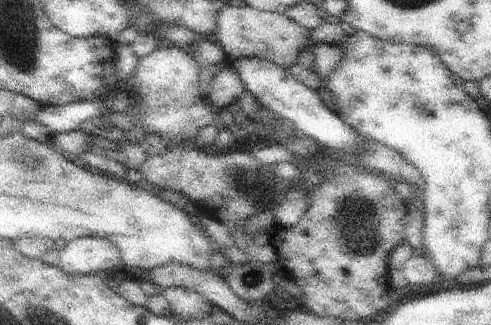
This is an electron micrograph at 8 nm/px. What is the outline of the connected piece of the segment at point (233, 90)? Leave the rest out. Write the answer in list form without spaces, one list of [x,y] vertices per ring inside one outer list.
[[[229,65],[220,68],[210,83],[210,101],[216,109],[229,106],[231,102],[238,100],[243,92],[245,86],[241,78]]]

